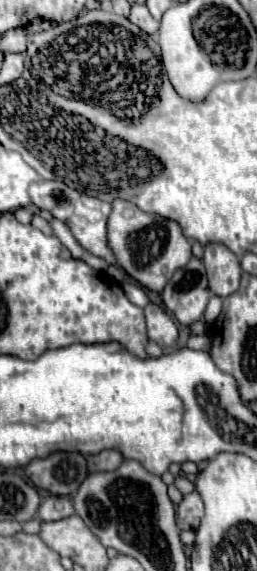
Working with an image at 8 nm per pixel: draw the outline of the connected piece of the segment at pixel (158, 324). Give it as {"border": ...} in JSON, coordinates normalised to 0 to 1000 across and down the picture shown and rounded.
{"border":[[[584,531],[576,538],[560,538],[560,552],[568,552],[568,573],[576,573],[576,594],[607,597],[623,608],[654,608],[654,611],[685,611],[685,597],[693,597],[693,576],[677,569],[677,562],[599,531]]]}

